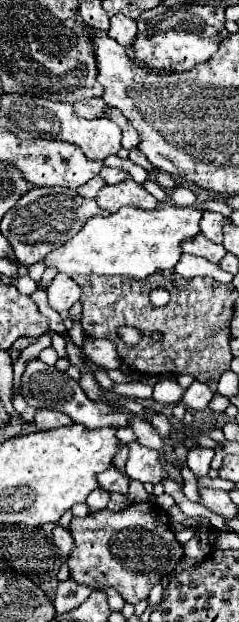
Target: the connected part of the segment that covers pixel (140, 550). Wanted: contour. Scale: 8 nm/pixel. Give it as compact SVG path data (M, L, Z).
M138 502L138 504L132 504L120 512L112 512L112 510L104 508L98 512L90 512L88 516L74 516L69 529L74 540L74 550L68 556L70 576L76 578L76 582L80 582L80 584L92 586L94 590L102 590L104 586L112 586L130 604L136 604L138 600L148 598L154 582L160 576L164 576L164 596L166 596L168 580L174 574L190 570L204 560L206 554L200 548L198 534L202 530L202 526L210 524L208 518L198 518L198 524L192 526L194 538L184 544L186 554L184 554L184 560L178 564L178 560L182 558L182 544L176 542L174 532L170 530L168 516L178 516L178 520L182 524L188 518L178 506L172 506L168 510L168 514L164 510L164 534L162 534L162 514L160 514L158 506L152 502L150 502L150 508L148 508L148 502Z

